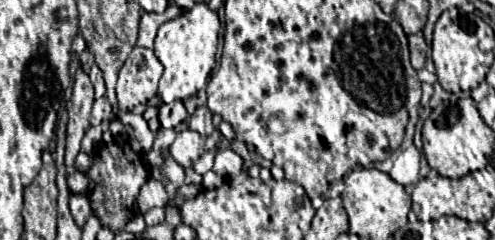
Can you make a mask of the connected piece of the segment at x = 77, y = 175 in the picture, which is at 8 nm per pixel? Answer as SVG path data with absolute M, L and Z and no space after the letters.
M74 171L68 175L68 187L72 193L86 193L86 187L88 187L88 179L86 179L86 173L80 173L80 171Z

